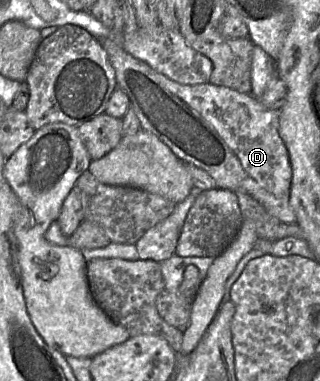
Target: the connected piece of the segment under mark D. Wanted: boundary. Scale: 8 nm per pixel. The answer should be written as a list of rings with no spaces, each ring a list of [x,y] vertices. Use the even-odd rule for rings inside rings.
[[[111,38],[100,41],[114,68],[117,87],[128,95],[130,108],[139,120],[140,129],[159,138],[186,164],[205,171],[214,179],[216,188],[245,193],[281,222],[298,226],[289,202],[292,168],[288,150],[279,133],[280,111],[268,109],[253,95],[240,93],[229,87],[209,83],[179,84],[126,53]]]

